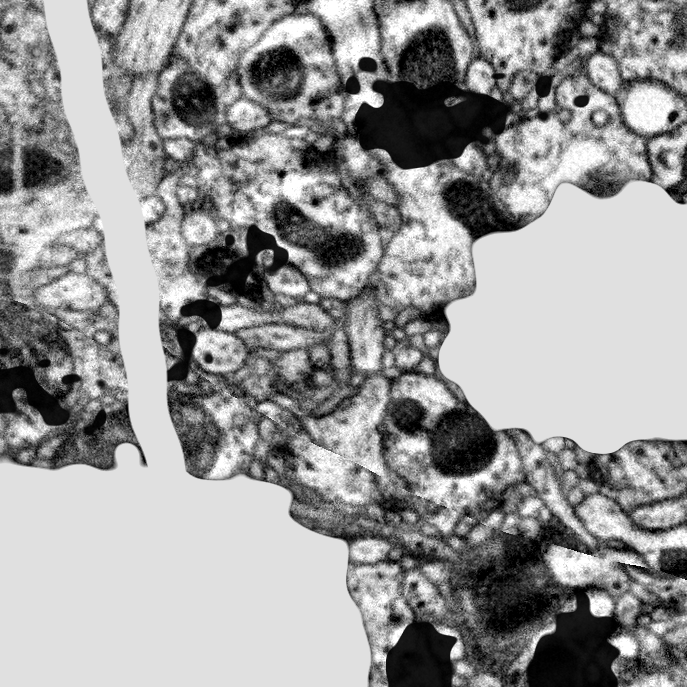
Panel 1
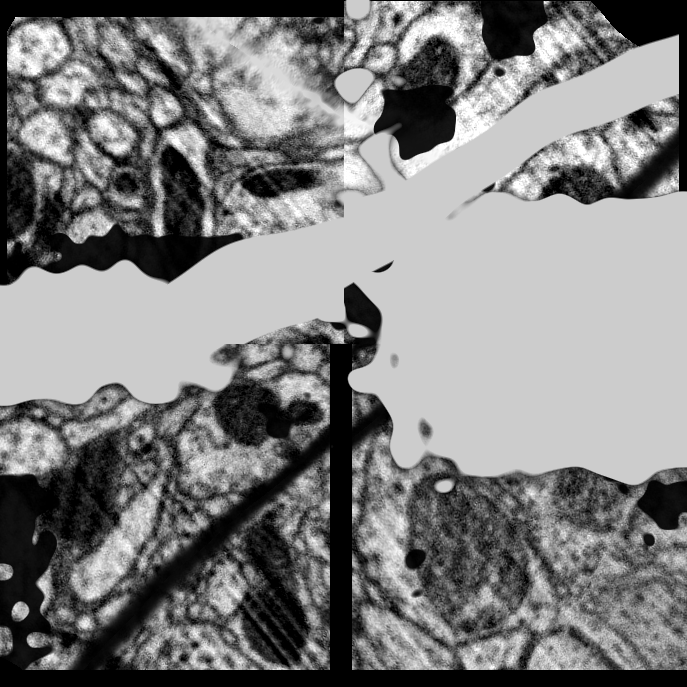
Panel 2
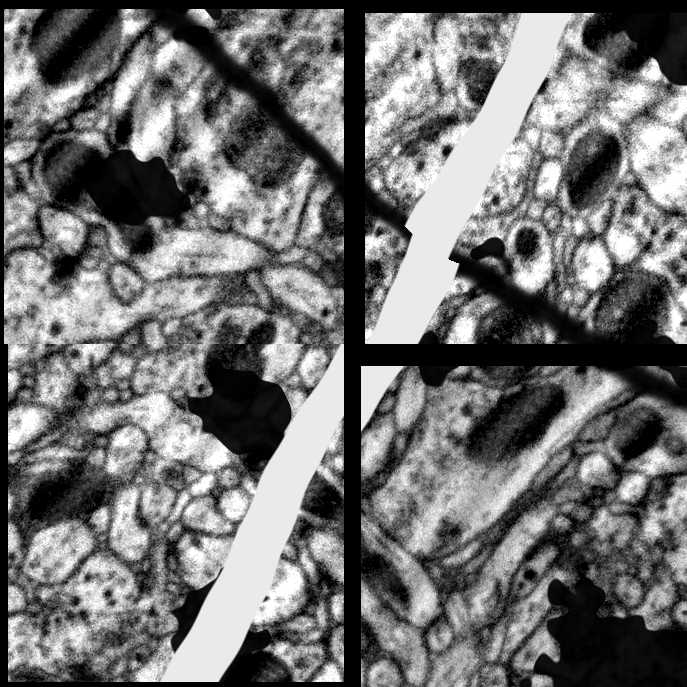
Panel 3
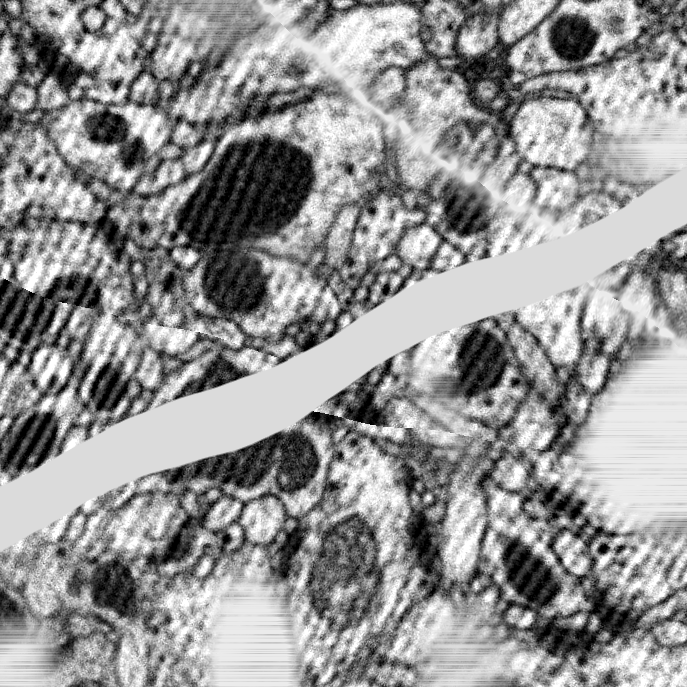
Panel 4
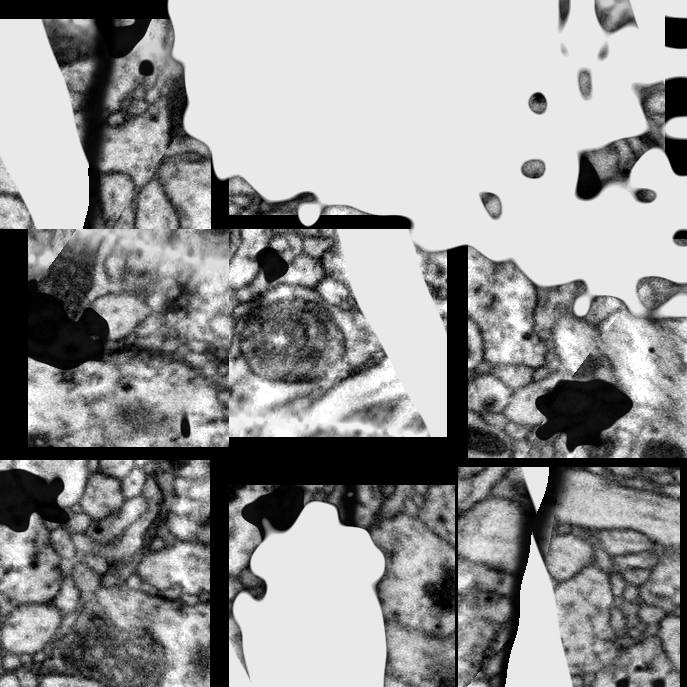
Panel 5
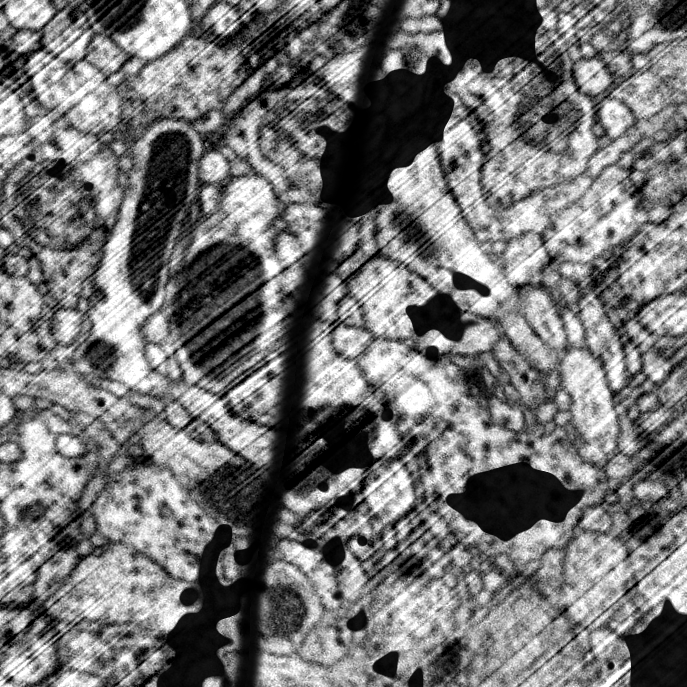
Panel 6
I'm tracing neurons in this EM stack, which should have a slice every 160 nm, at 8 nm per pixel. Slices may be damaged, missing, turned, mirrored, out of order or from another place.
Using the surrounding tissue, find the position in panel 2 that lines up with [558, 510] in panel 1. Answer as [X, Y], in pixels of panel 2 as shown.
[123, 419]

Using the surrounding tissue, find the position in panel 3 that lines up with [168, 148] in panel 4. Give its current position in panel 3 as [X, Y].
[595, 447]

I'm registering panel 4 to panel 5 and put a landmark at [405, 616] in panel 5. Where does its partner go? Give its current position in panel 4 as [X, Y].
[115, 285]

